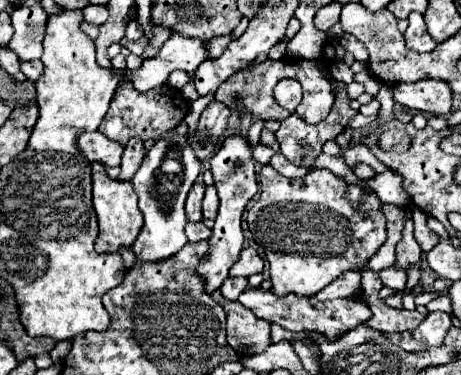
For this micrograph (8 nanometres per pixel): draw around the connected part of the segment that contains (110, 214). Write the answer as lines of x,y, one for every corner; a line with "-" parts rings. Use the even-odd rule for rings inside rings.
100,163
92,165
92,179
94,179
92,189
94,209
98,213
98,225
100,225
100,233
96,237
94,247
98,253
118,253
122,247
130,247
142,229
142,213
138,209
138,197
130,181
110,179

